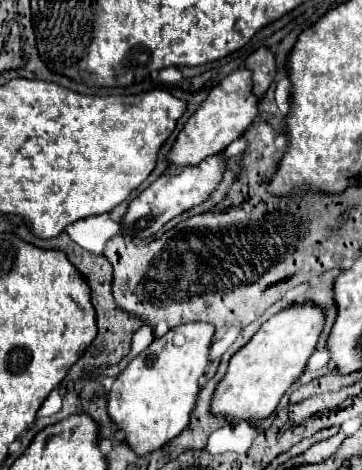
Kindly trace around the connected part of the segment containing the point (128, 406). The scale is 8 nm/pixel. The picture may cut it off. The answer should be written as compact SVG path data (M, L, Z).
M189 322L171 328L165 336L153 340L153 344L133 358L115 378L109 390L107 412L113 422L125 430L125 442L129 442L137 454L161 448L161 444L167 444L189 426L201 390L199 378L209 366L213 334L215 328L207 322Z

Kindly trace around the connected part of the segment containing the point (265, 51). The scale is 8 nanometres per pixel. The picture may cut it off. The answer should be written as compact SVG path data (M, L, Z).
M259 48L249 56L245 66L249 66L249 70L253 70L253 94L257 94L261 98L277 76L275 54L269 48Z

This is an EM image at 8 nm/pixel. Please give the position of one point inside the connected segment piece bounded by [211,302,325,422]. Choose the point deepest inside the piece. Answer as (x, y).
(263, 370)

